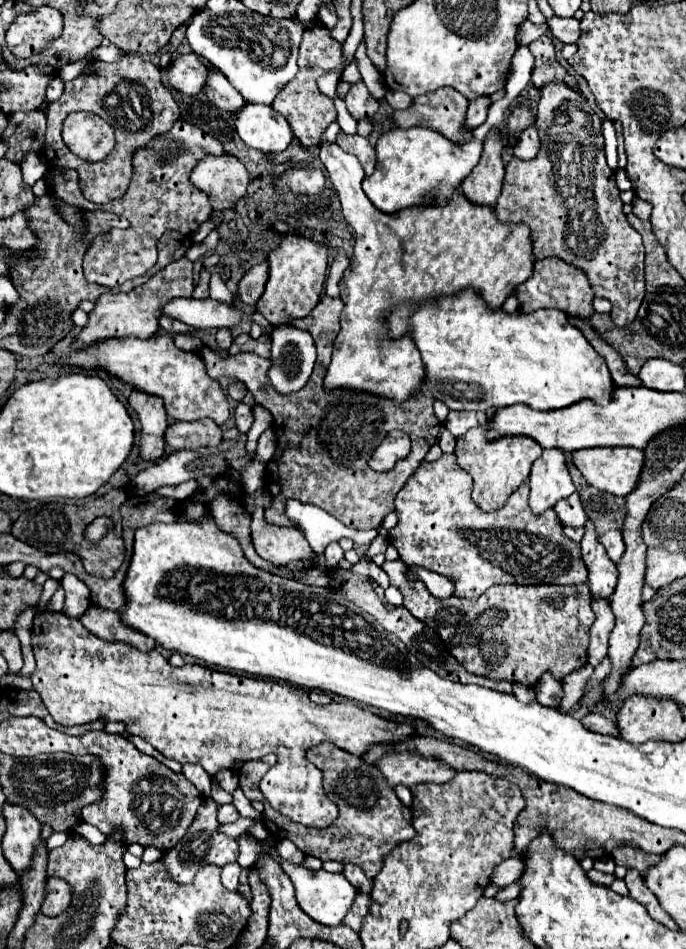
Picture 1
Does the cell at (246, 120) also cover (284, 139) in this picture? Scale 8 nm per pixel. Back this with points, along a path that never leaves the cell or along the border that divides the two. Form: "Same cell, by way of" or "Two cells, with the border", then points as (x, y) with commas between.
Same cell, by way of (267, 123)

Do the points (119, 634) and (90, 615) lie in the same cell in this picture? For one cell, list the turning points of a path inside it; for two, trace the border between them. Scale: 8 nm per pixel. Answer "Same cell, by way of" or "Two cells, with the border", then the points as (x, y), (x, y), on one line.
Same cell, by way of (109, 618)

